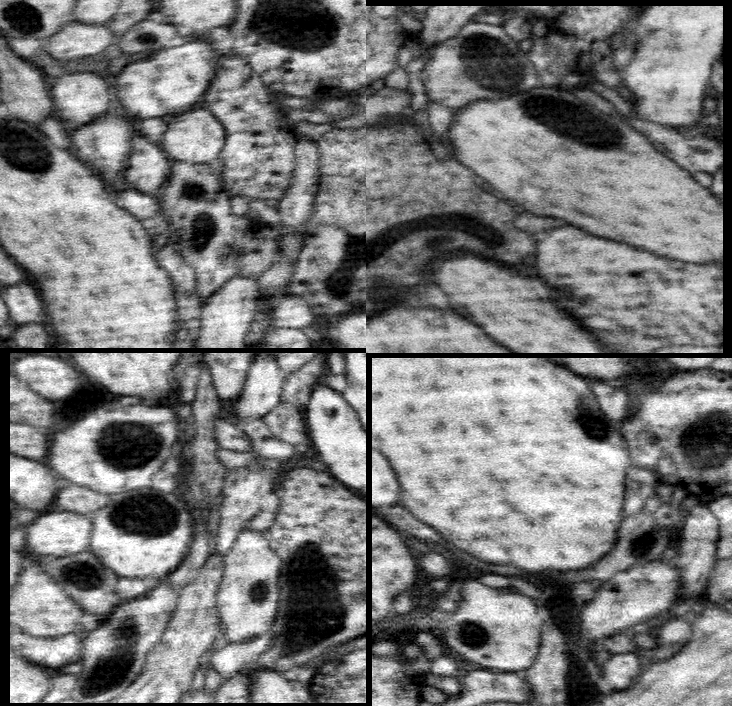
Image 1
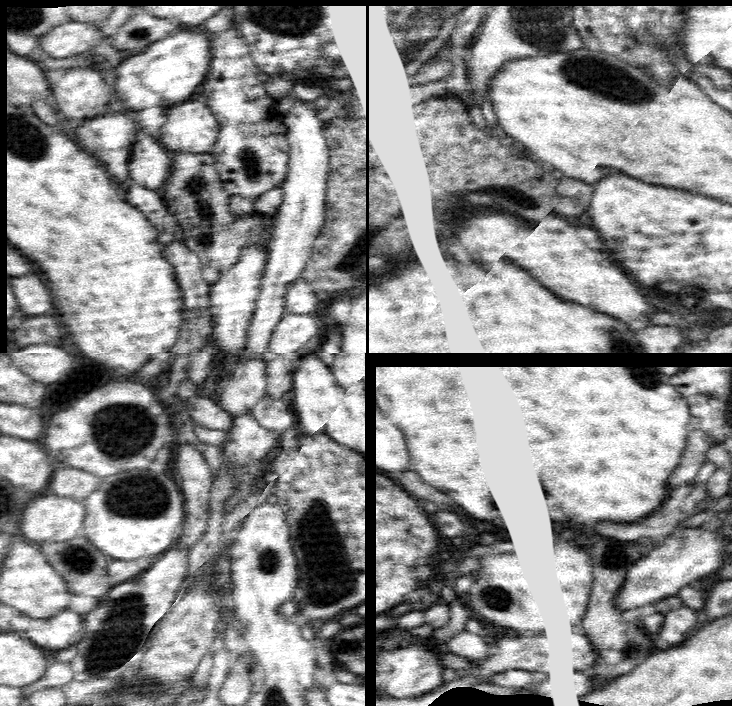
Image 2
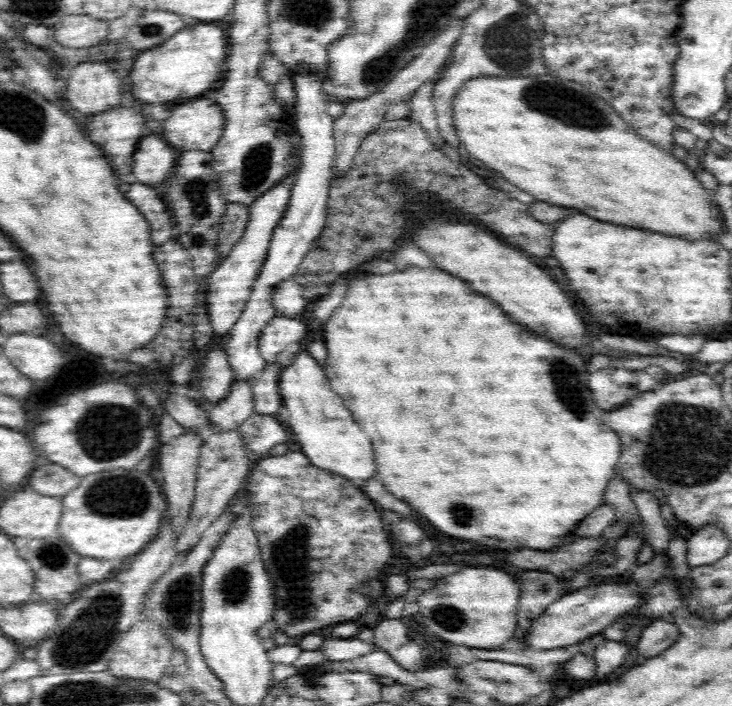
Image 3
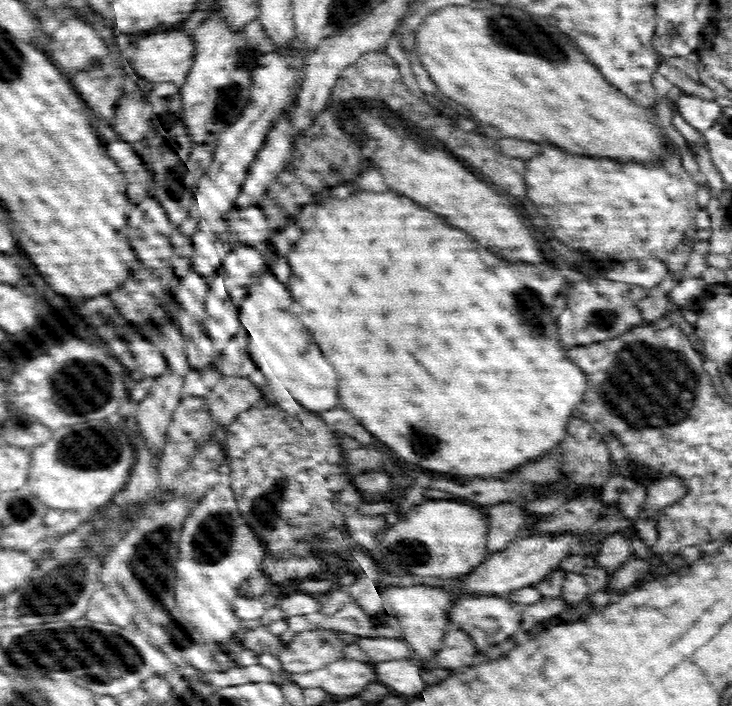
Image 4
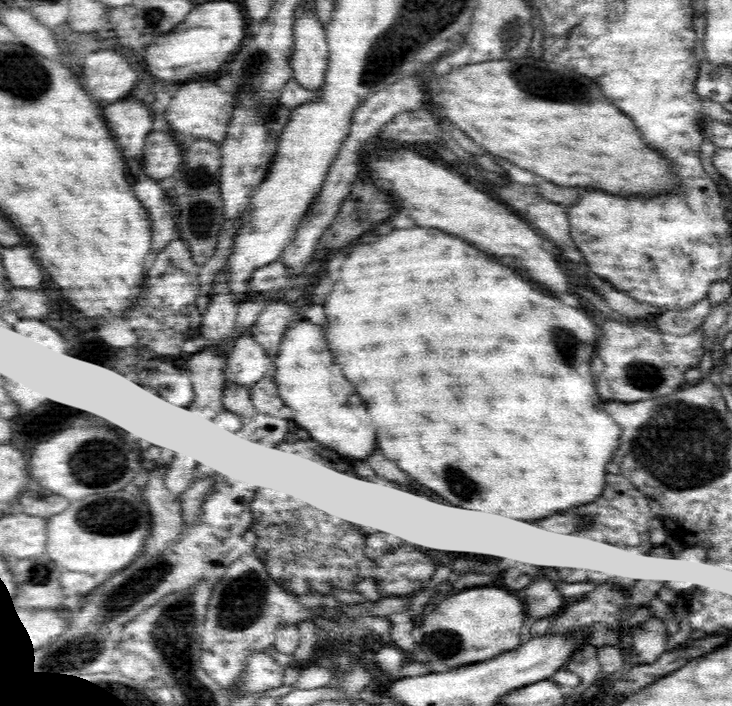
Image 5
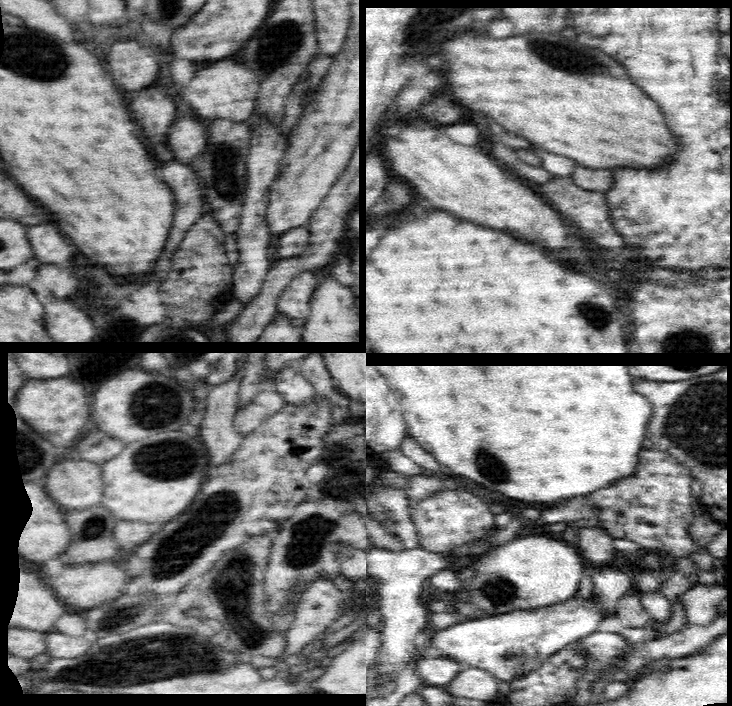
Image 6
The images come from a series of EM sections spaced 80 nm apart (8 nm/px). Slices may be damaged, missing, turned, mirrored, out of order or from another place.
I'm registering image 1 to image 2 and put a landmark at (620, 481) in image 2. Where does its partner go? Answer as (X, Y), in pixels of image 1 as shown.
(561, 524)

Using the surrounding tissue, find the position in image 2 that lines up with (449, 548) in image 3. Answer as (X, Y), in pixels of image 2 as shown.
(486, 529)

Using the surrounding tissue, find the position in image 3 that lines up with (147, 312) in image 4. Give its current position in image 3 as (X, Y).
(171, 361)

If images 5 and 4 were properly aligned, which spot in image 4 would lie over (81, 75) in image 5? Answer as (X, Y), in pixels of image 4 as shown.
(52, 52)

